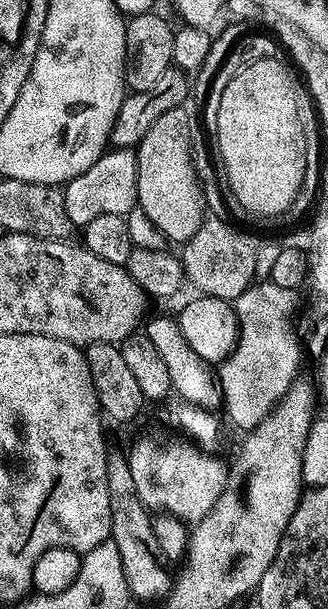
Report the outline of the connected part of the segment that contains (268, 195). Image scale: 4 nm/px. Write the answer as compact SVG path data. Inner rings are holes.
M280 57L276 58L260 58L254 62L249 62L243 67L236 76L231 80L231 84L227 84L227 88L223 88L223 96L216 99L217 105L217 151L216 153L223 160L225 165L225 175L229 181L231 192L235 192L235 200L239 200L242 211L253 214L262 214L265 218L276 219L280 216L289 205L297 198L297 193L300 191L300 186L303 184L304 169L306 167L307 144L304 142L303 125L299 124L299 116L297 115L299 109L299 91L293 87L294 71L290 69L284 61L281 63Z

